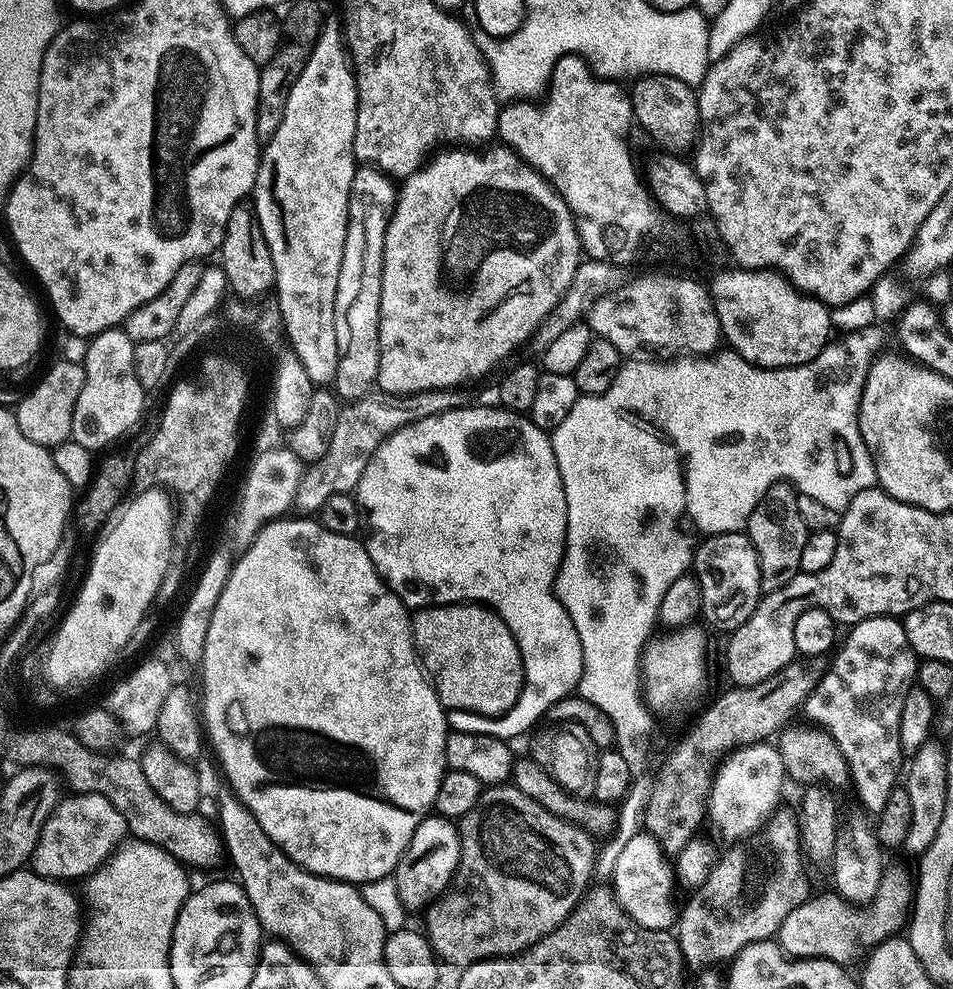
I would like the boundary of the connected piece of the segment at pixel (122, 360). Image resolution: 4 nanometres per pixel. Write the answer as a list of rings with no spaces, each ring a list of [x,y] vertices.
[[[119,327],[108,328],[87,341],[88,353],[82,361],[84,385],[74,406],[71,439],[97,450],[124,436],[140,420],[144,412],[146,389],[134,374],[134,344]]]

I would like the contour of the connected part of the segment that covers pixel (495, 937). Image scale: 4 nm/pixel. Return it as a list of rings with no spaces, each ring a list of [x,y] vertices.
[[[485,787],[474,810],[460,817],[458,831],[460,861],[456,872],[443,896],[427,905],[422,925],[437,957],[445,965],[453,964],[456,970],[500,956],[517,956],[534,946],[576,911],[589,891],[588,883],[594,880],[597,841],[577,824],[550,814],[546,806],[538,806],[534,798],[526,798],[517,788]]]

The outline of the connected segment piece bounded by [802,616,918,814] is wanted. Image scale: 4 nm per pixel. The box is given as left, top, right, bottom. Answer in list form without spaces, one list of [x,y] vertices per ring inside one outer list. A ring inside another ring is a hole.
[[[895,616],[866,618],[851,625],[847,632],[848,637],[845,640],[843,637],[842,643],[831,657],[832,669],[817,679],[816,688],[806,698],[802,712],[813,720],[813,725],[819,726],[832,737],[836,749],[848,764],[850,784],[851,787],[856,787],[857,798],[864,803],[869,814],[875,814],[882,810],[882,806],[886,806],[886,798],[890,798],[890,790],[897,787],[898,777],[902,772],[898,722],[906,694],[914,686],[918,657],[906,638],[903,623]]]

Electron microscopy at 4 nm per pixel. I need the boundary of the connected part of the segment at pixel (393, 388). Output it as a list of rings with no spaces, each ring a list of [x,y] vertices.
[[[452,146],[447,150],[440,150],[435,153],[427,162],[425,162],[418,171],[409,176],[403,177],[401,186],[398,188],[398,195],[394,200],[394,207],[388,217],[388,225],[385,232],[385,260],[382,266],[382,294],[381,294],[381,316],[380,329],[378,330],[378,342],[380,343],[380,357],[378,358],[378,374],[376,375],[376,388],[381,393],[387,394],[392,398],[416,398],[426,392],[435,392],[437,390],[460,390],[463,384],[472,384],[475,380],[480,380],[483,376],[488,376],[508,355],[511,354],[515,348],[520,348],[524,343],[531,341],[535,337],[537,330],[541,324],[552,315],[552,312],[560,304],[560,299],[566,294],[570,286],[574,274],[578,270],[578,266],[582,262],[582,245],[580,243],[580,232],[576,228],[576,217],[572,215],[571,210],[566,206],[563,200],[555,190],[552,189],[551,184],[536,171],[535,168],[529,166],[525,160],[521,158],[518,153],[512,151],[507,146],[499,146],[500,148],[488,148],[485,152],[476,152],[480,150],[473,150],[468,146]]]

